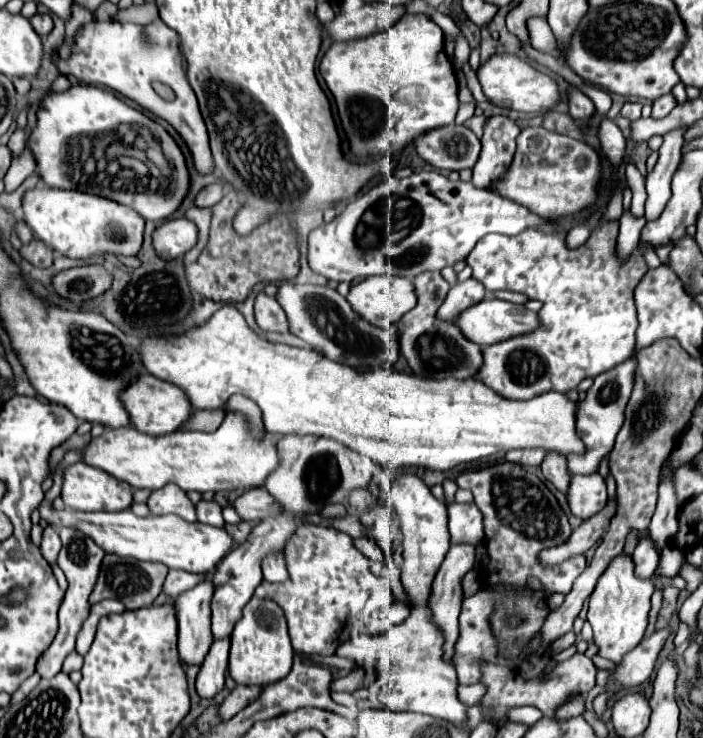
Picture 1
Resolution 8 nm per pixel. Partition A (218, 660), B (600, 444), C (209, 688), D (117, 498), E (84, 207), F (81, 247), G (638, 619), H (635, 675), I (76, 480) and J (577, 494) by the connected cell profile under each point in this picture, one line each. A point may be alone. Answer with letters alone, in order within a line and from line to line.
A C
B
D I
E F
G
H
J

